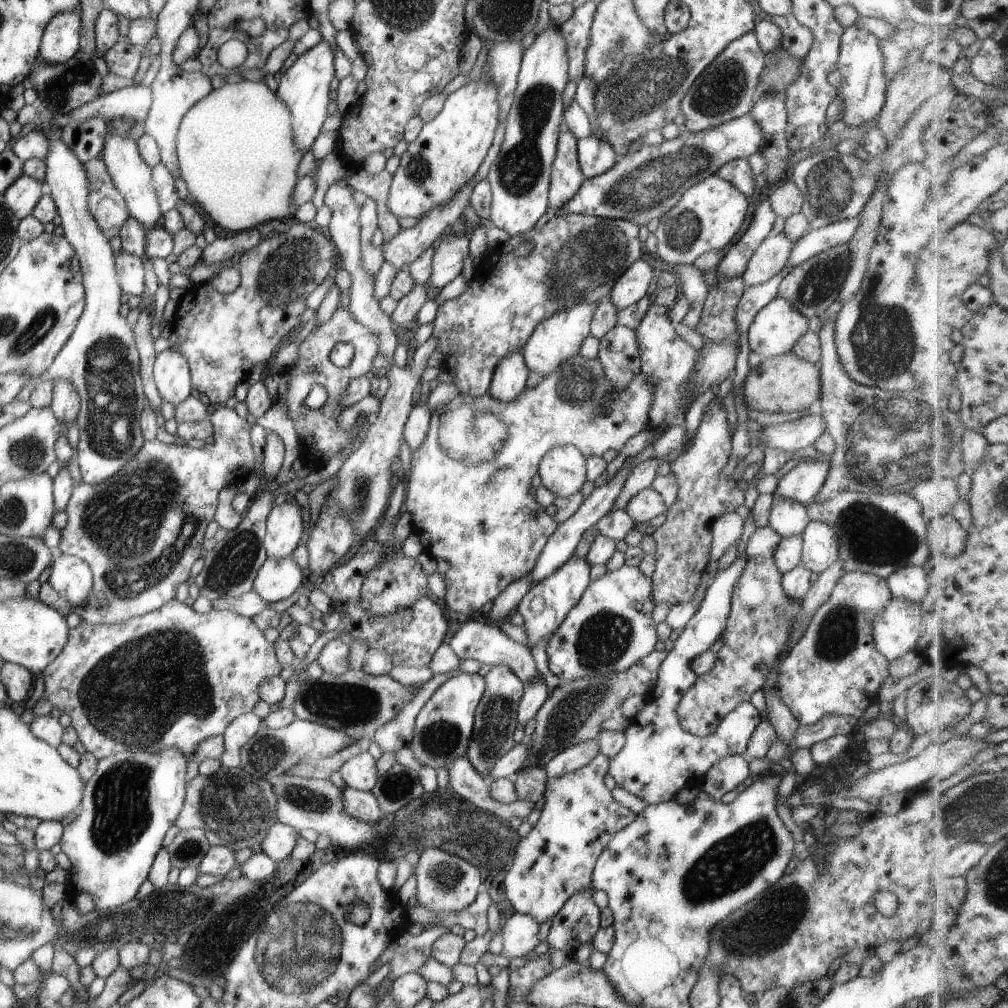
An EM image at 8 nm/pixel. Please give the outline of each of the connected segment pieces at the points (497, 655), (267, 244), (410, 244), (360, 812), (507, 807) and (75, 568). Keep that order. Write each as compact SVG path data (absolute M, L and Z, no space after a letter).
M471 617L460 626L459 630L449 639L448 645L454 655L463 662L465 659L473 659L480 664L504 665L523 683L535 679L543 679L535 668L535 662L531 657L531 652L525 645L513 642L495 623L486 620L474 620Z
M291 220L285 232L272 238L262 237L256 247L242 252L236 264L240 283L233 292L220 295L209 283L191 284L184 289L176 300L171 321L178 338L171 349L180 352L187 360L191 388L207 396L214 406L233 396L235 386L247 376L249 369L257 362L269 364L289 334L300 327L299 316L307 307L306 296L337 267L336 260L334 246L324 231L314 225Z
M474 179L467 181L449 201L433 206L432 209L422 214L418 222L411 228L396 232L395 236L392 236L381 248L384 260L397 269L403 265L409 266L424 250L430 248L447 227L459 220L459 215L469 205L468 200L475 183Z
M347 786L339 790L344 814L360 821L374 822L383 815L370 791L358 791Z
M457 757L445 770L448 774L448 785L461 798L467 800L481 810L493 813L496 817L509 819L518 816L525 820L533 810L534 802L517 799L510 803L493 800L488 791L488 783L476 772L467 758Z
M61 552L50 562L48 584L59 598L66 600L70 607L81 604L92 585L92 572L88 562L77 555Z

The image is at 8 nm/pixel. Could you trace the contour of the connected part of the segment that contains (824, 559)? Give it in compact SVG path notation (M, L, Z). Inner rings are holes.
M809 521L800 532L802 553L800 563L819 574L838 558L838 538L835 529L823 521Z

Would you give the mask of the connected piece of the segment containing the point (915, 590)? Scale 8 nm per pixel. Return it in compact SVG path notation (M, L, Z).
M907 565L898 568L885 579L893 599L919 603L928 587L925 566Z

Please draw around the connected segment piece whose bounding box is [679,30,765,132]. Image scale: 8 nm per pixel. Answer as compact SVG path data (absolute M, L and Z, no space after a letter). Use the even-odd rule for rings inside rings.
M754 30L727 44L683 95L679 108L684 116L685 128L691 132L706 130L749 112L754 105L752 97L758 86L760 72L764 69L764 58L765 50L758 45Z

